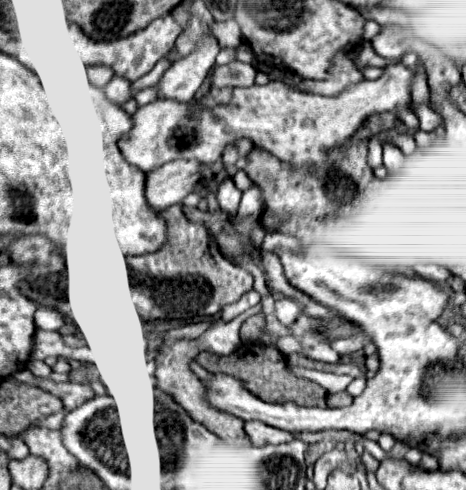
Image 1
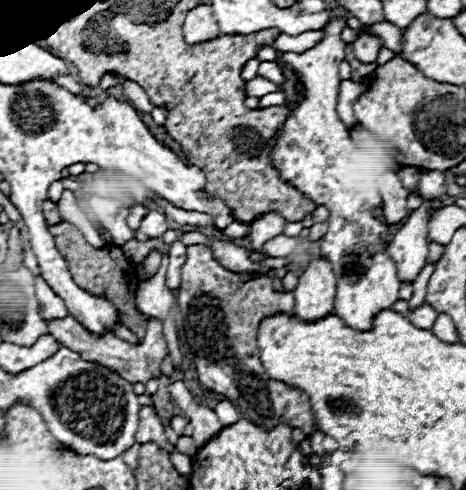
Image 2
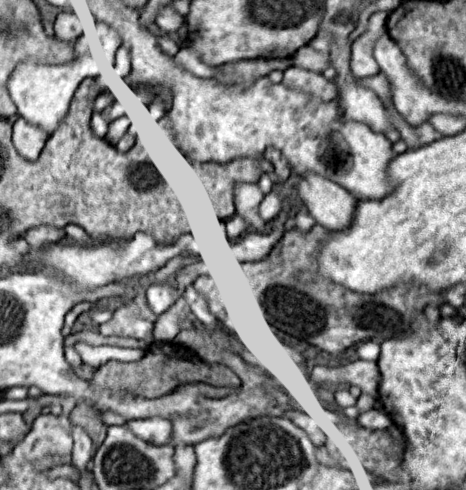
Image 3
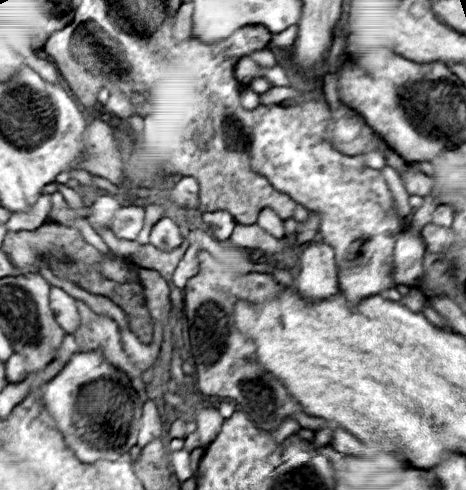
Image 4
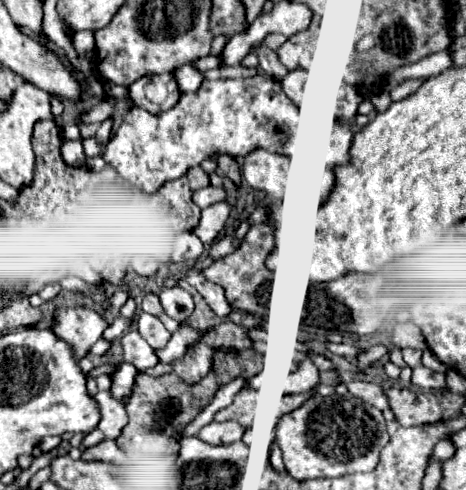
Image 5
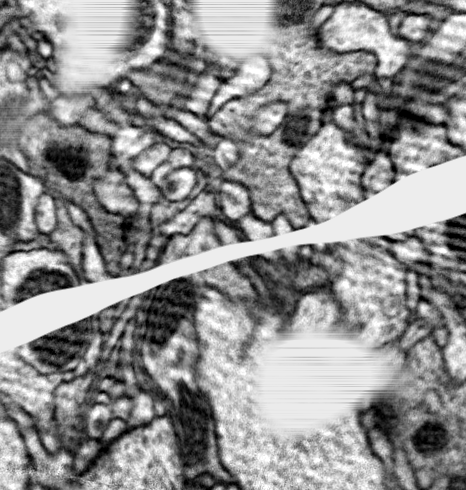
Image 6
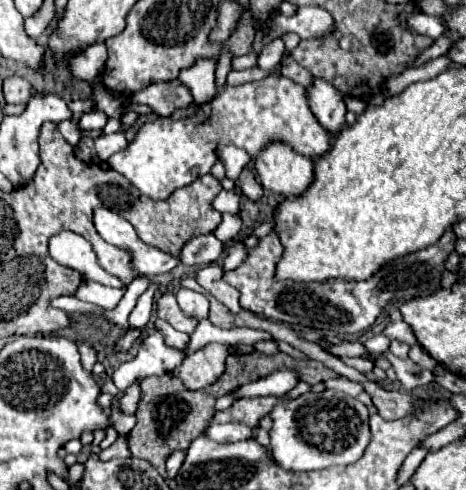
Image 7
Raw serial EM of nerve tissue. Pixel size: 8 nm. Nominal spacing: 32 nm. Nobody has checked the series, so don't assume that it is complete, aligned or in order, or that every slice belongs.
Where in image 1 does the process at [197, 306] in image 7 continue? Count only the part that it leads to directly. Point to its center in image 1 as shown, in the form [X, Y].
[288, 311]

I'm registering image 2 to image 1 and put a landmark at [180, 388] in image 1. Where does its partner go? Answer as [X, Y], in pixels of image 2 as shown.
[121, 362]

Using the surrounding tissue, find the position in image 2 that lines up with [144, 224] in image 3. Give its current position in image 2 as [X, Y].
[207, 168]

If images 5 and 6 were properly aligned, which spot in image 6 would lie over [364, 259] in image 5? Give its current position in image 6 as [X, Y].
[215, 371]

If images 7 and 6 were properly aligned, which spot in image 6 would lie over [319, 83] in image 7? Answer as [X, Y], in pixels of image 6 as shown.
[396, 363]

